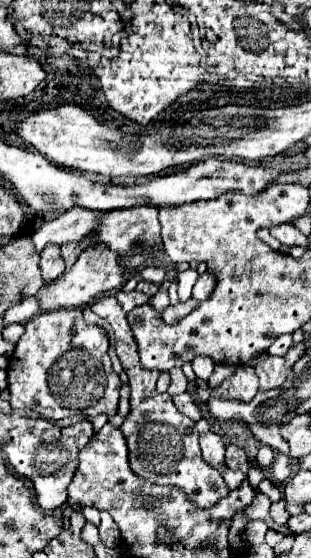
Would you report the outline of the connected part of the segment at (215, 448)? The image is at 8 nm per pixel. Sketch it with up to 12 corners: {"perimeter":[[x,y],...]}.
{"perimeter":[[212,431],[200,435],[200,449],[214,469],[224,465],[224,439]]}

